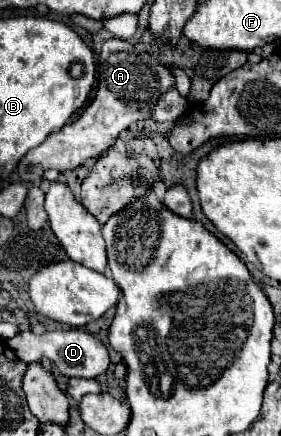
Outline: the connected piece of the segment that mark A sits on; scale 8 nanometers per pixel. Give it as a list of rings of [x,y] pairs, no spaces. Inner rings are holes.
[[[106,39],[98,53],[98,91],[92,103],[84,109],[78,121],[64,125],[60,131],[50,133],[46,141],[30,149],[16,169],[20,169],[20,179],[32,183],[46,169],[76,169],[90,157],[100,157],[108,151],[112,141],[130,125],[140,119],[154,121],[176,121],[186,111],[188,101],[176,91],[174,77],[168,67],[164,67],[158,57],[148,51],[138,51],[132,43],[124,39]]]

